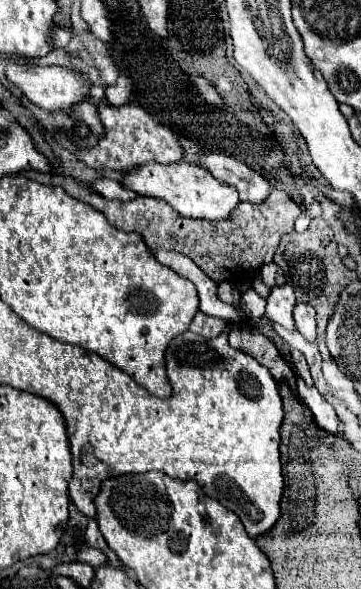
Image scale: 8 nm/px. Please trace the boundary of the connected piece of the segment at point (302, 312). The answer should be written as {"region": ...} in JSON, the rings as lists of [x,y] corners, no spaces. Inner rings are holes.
{"region":[[[296,303],[294,307],[296,329],[312,343],[316,341],[316,311],[308,303]]]}

